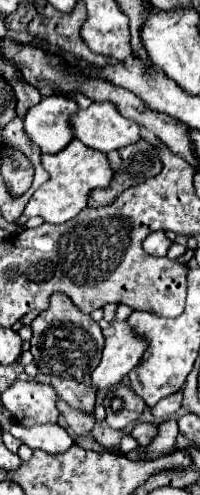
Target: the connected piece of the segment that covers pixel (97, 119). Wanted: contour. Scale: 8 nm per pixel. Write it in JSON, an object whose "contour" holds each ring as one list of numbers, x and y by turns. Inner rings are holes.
{"contour":[[93,102,87,110,71,114,69,124,77,140,105,154,135,144,141,138,137,124,121,116,111,102]]}

